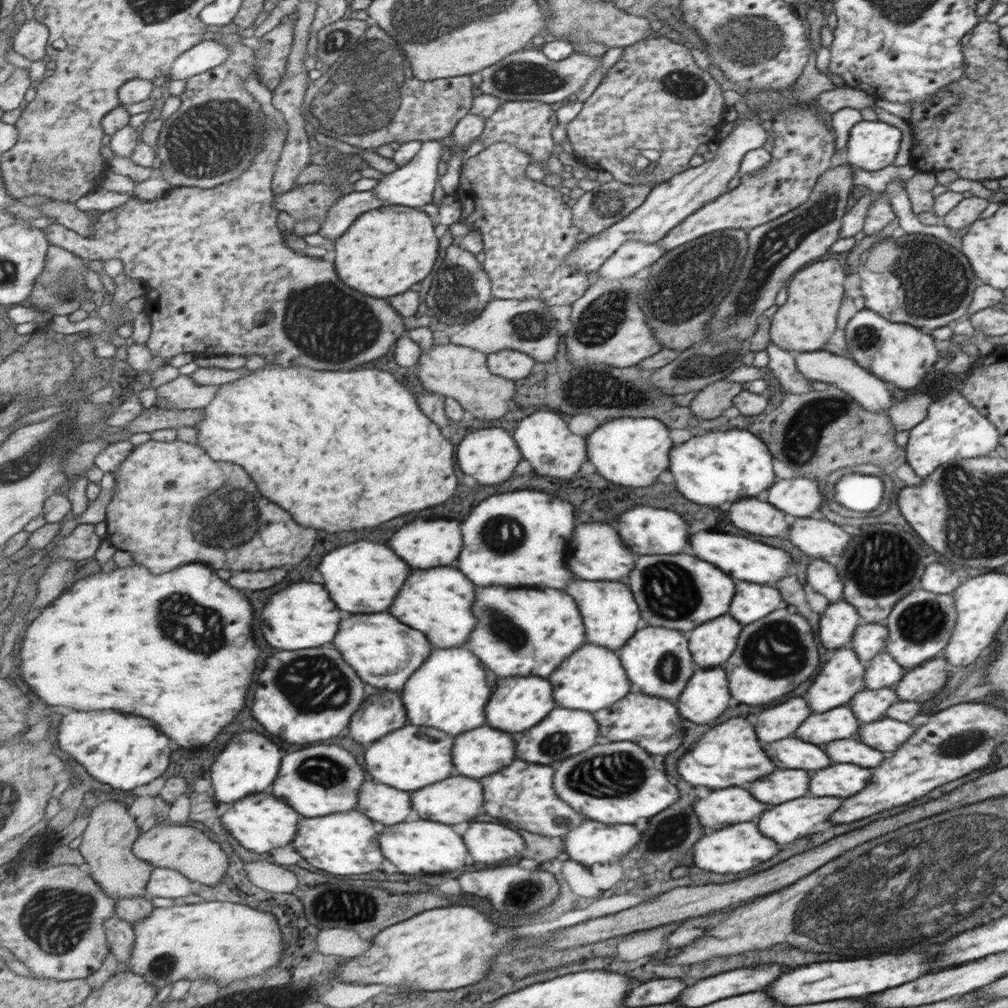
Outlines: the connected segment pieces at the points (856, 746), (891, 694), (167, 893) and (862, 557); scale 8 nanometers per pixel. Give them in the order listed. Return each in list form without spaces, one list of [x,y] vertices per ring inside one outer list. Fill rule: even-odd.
[[[835,740],[831,744],[825,744],[827,756],[831,756],[833,762],[849,762],[849,764],[859,764],[863,768],[875,768],[881,764],[883,754],[861,744],[855,740]]]
[[[863,688],[851,700],[849,708],[855,708],[855,716],[863,722],[873,722],[885,716],[890,706],[897,701],[897,693],[893,688],[875,689]]]
[[[156,867],[150,882],[146,886],[149,897],[181,898],[196,892],[197,884],[189,880],[182,872],[170,868]]]
[[[869,526],[869,534],[853,536],[851,544],[847,544],[847,552],[837,560],[836,569],[844,590],[842,600],[853,604],[864,622],[884,623],[899,599],[922,588],[919,578],[925,566],[925,556],[931,556],[931,550],[927,546],[919,546],[917,538],[901,526]]]

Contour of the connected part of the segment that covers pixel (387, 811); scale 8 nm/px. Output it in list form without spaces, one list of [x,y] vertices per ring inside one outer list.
[[[365,782],[359,793],[357,810],[367,812],[367,816],[377,822],[393,826],[407,820],[407,816],[413,812],[413,804],[409,792],[401,792],[387,784]]]

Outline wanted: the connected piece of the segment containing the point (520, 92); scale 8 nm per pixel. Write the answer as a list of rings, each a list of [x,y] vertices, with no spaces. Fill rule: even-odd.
[[[533,48],[533,49],[528,49],[528,50],[522,50],[519,52],[516,52],[513,55],[509,55],[506,56],[505,59],[500,60],[497,64],[494,64],[493,66],[490,66],[489,68],[483,69],[482,71],[480,71],[480,74],[482,76],[482,83],[479,86],[479,91],[478,93],[480,94],[484,94],[484,95],[491,95],[491,96],[495,96],[499,99],[501,99],[501,101],[533,101],[533,102],[541,102],[541,103],[547,103],[547,104],[551,104],[552,106],[556,106],[556,104],[565,104],[568,101],[575,101],[577,96],[575,96],[576,92],[579,92],[579,90],[581,90],[581,88],[583,88],[583,86],[586,84],[586,80],[588,79],[588,77],[590,75],[592,75],[591,73],[593,72],[593,70],[595,70],[595,68],[597,68],[597,66],[599,66],[600,64],[600,60],[597,59],[597,57],[595,56],[587,56],[585,54],[581,54],[581,53],[573,53],[571,56],[569,56],[569,58],[566,58],[565,60],[562,61],[554,61],[551,60],[546,53],[540,48]]]

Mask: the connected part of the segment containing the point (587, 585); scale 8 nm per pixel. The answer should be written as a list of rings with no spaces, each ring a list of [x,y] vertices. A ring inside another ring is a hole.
[[[575,580],[567,588],[569,594],[579,600],[579,610],[583,612],[583,625],[585,626],[586,642],[602,645],[611,650],[625,646],[627,639],[635,632],[640,612],[637,604],[633,602],[631,591],[621,582],[591,582],[591,580]]]

